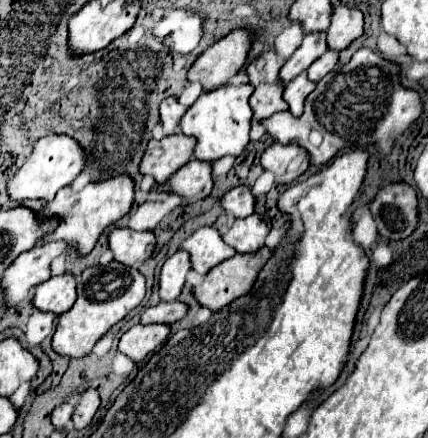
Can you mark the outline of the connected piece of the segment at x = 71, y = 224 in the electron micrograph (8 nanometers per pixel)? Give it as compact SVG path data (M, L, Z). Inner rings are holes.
M118 175L108 181L100 181L100 183L88 183L78 193L72 193L70 187L64 187L56 193L56 199L52 203L48 203L38 215L40 219L54 217L58 221L56 229L52 233L48 233L46 237L42 237L42 243L66 241L68 247L76 249L76 253L80 257L84 257L96 245L100 233L130 211L132 201L134 201L134 181L128 175Z

